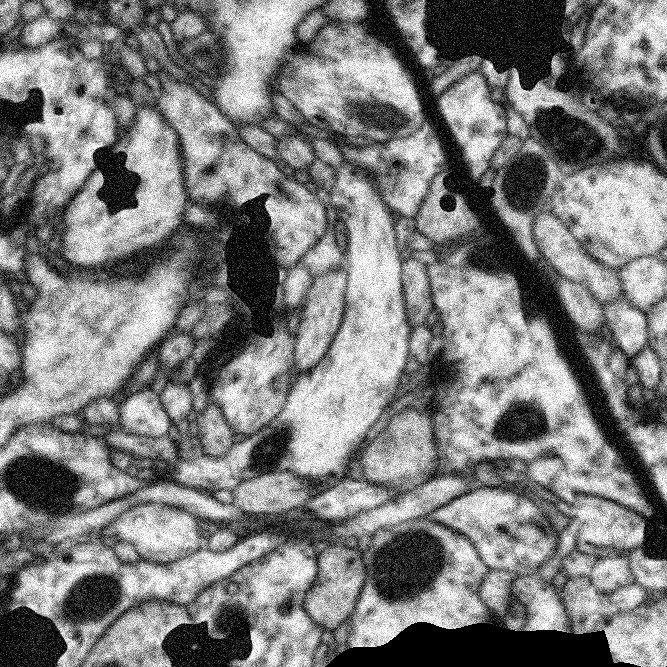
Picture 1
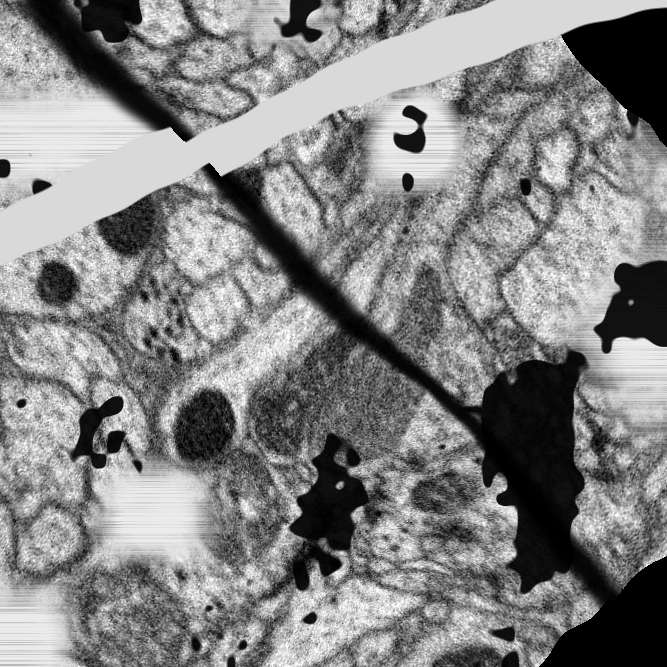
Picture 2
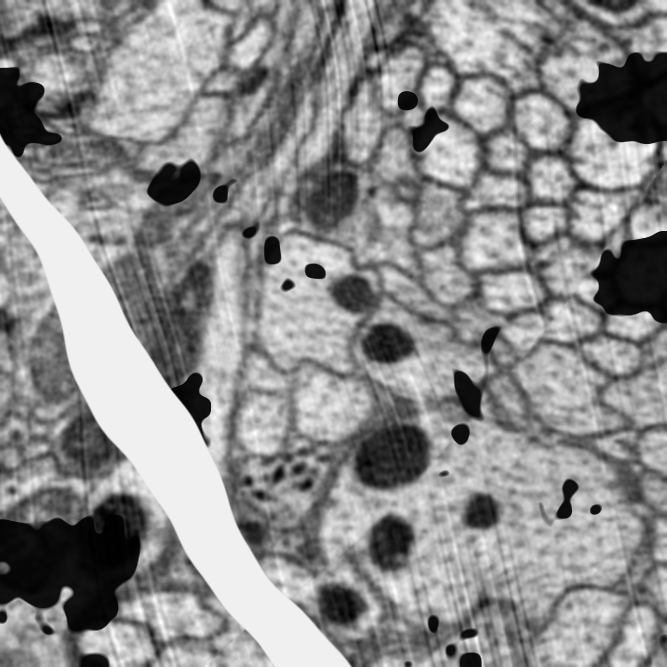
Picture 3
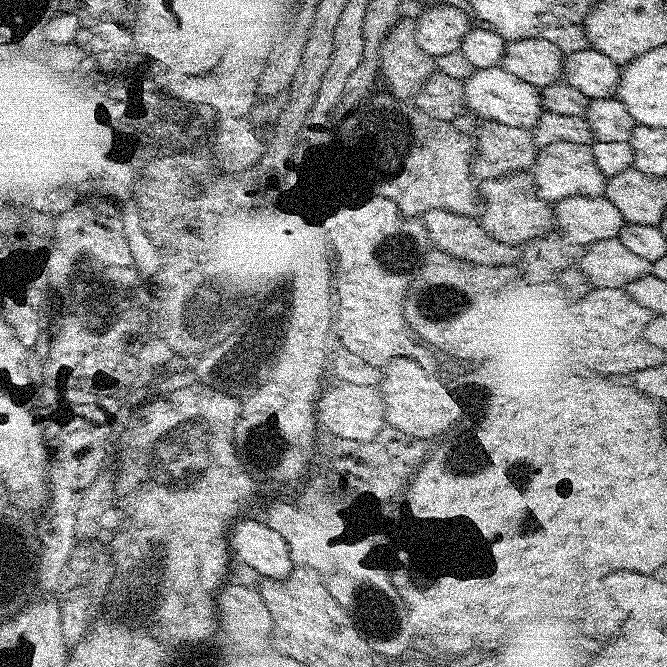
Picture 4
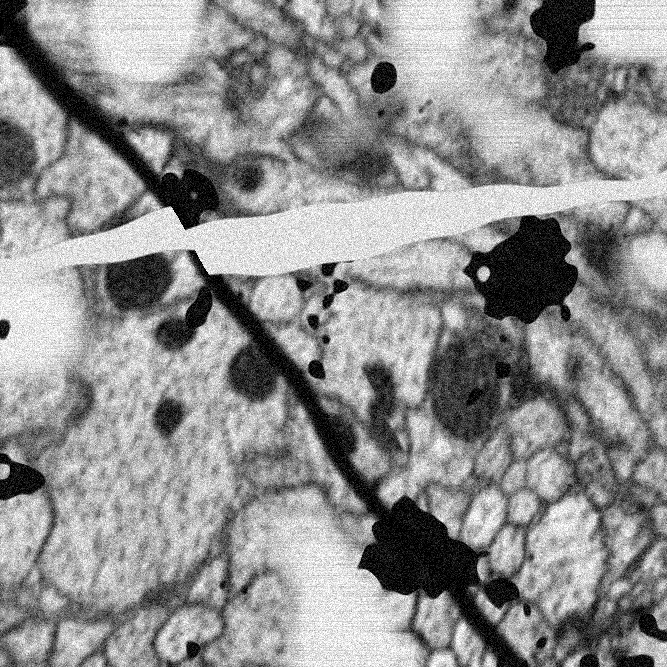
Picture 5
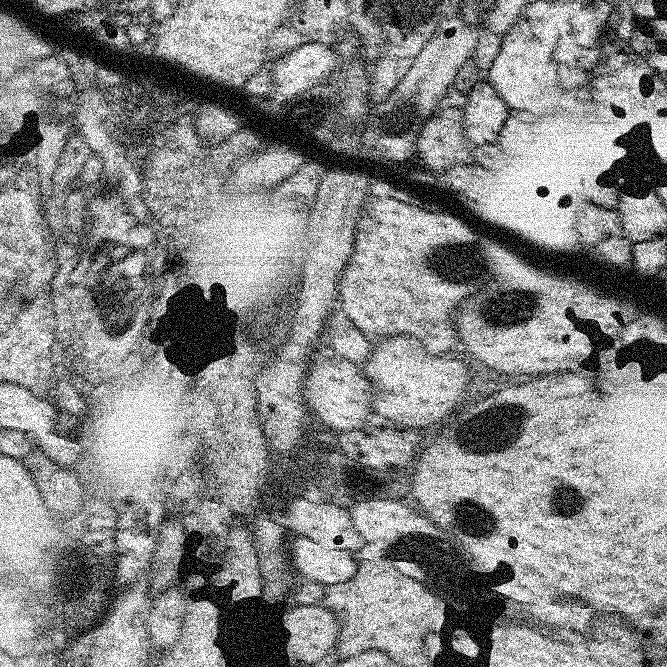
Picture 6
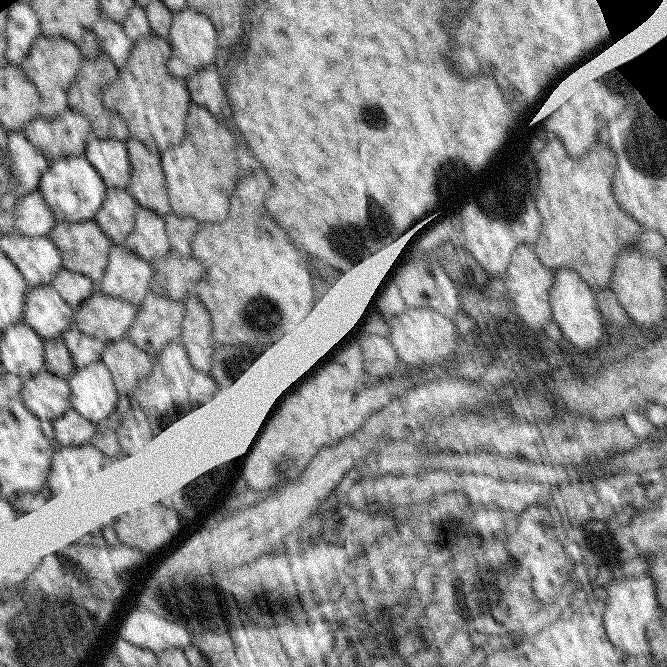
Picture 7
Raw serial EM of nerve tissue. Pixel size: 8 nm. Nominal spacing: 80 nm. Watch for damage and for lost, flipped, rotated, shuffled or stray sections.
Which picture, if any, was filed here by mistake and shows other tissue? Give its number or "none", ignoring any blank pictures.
1

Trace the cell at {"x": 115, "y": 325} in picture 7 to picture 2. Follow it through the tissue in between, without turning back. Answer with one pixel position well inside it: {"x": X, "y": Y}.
{"x": 222, "y": 7}

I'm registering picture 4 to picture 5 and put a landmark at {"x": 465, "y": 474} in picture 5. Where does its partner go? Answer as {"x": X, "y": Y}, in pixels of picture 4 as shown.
{"x": 451, "y": 128}

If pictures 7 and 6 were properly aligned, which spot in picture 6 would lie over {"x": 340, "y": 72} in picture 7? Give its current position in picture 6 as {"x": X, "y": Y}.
{"x": 646, "y": 535}

